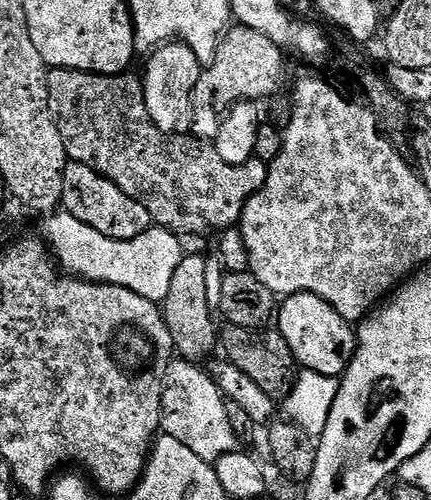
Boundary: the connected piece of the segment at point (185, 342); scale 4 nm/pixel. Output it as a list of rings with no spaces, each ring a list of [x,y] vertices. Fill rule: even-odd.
[[[185,255],[182,263],[178,263],[178,271],[174,271],[174,279],[170,282],[170,291],[162,303],[162,312],[166,327],[170,327],[173,350],[183,360],[204,363],[213,356],[211,353],[215,349],[217,352],[218,328],[216,329],[215,323],[212,322],[214,311],[207,306],[206,261],[203,256]]]

